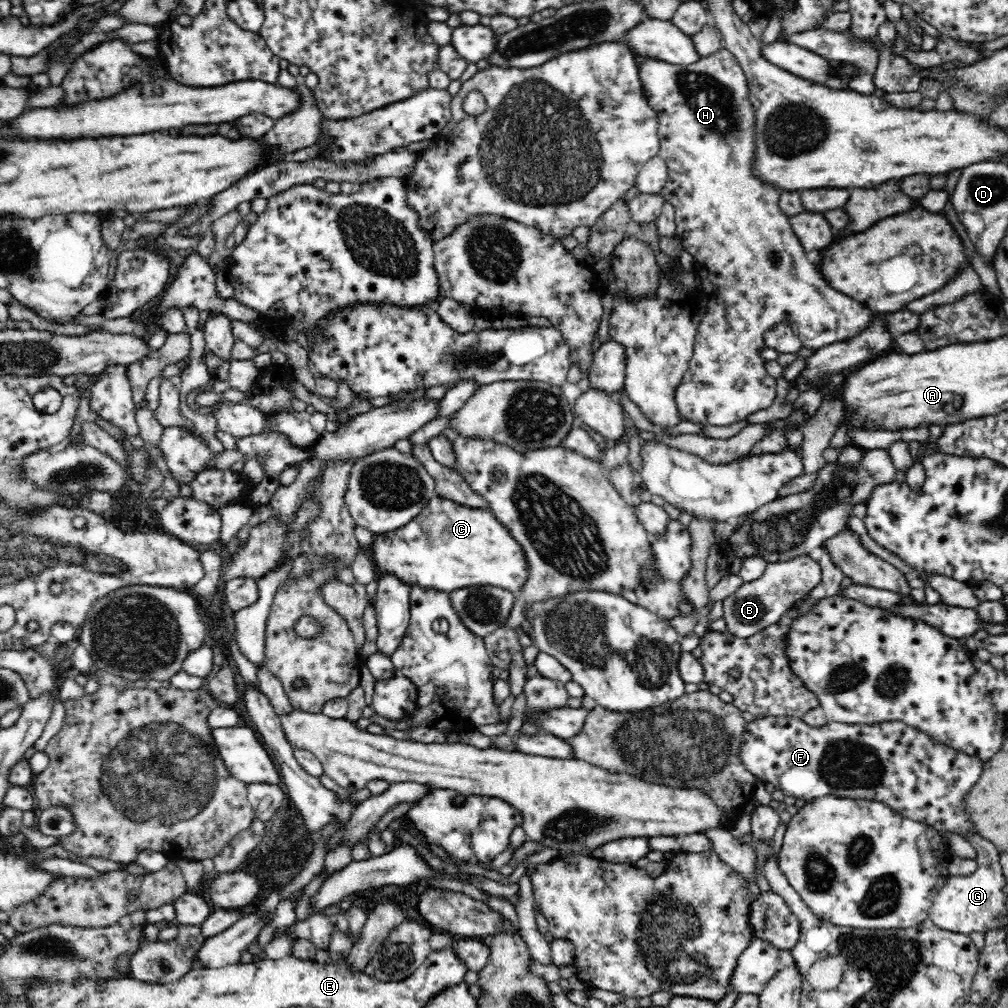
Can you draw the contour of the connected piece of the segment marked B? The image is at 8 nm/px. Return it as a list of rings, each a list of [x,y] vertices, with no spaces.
[[[803,554],[789,561],[767,563],[764,574],[760,578],[744,582],[736,592],[724,599],[723,609],[727,630],[739,637],[749,637],[764,630],[767,626],[777,625],[781,617],[791,610],[792,604],[801,600],[810,590],[818,586],[820,580],[822,580],[822,567],[815,558],[812,558],[812,555]]]

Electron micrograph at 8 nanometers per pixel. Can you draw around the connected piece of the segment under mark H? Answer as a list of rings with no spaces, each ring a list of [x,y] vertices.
[[[722,47],[718,52],[712,53],[706,58],[701,58],[698,62],[689,65],[668,64],[667,62],[660,62],[659,60],[652,60],[648,58],[639,58],[636,56],[638,62],[638,70],[640,73],[640,81],[642,81],[642,89],[646,93],[646,99],[650,107],[656,111],[658,115],[658,133],[660,140],[660,150],[658,155],[666,161],[668,165],[668,182],[662,188],[663,199],[670,202],[675,208],[675,236],[678,237],[686,251],[688,251],[693,259],[702,266],[703,276],[700,278],[700,286],[697,289],[704,290],[710,294],[706,299],[707,309],[702,314],[702,318],[698,327],[698,334],[693,350],[693,358],[689,364],[688,371],[684,374],[680,387],[676,388],[676,405],[680,412],[683,421],[688,421],[694,424],[710,425],[710,426],[730,426],[735,422],[746,420],[748,416],[770,408],[774,399],[776,398],[776,382],[770,376],[765,368],[765,360],[760,356],[760,351],[765,348],[765,341],[763,335],[768,332],[775,324],[784,323],[791,327],[793,334],[798,336],[801,344],[806,349],[818,350],[834,344],[854,338],[860,335],[872,320],[875,313],[866,305],[854,300],[852,297],[834,289],[818,270],[814,259],[806,256],[806,251],[801,245],[799,238],[790,226],[790,217],[778,205],[782,189],[778,185],[762,181],[760,177],[754,175],[754,156],[756,156],[756,115],[754,115],[754,105],[750,101],[750,87],[748,87],[748,79],[744,75],[744,69],[740,66],[737,58],[728,49]]]

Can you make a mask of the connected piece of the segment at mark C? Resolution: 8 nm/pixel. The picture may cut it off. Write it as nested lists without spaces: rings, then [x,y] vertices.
[[[438,495],[406,526],[376,534],[374,542],[366,547],[378,574],[392,573],[410,586],[450,592],[484,585],[516,594],[528,580],[528,561],[522,545],[492,511],[465,507]]]

